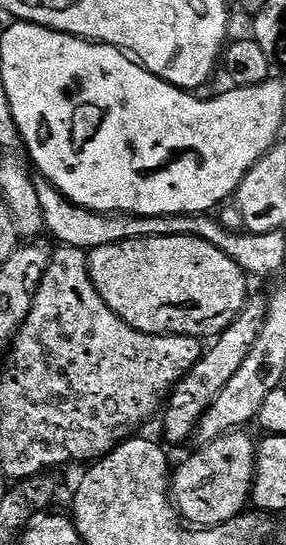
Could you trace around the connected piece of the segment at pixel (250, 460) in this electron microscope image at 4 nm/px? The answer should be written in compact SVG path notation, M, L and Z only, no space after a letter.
M240 430L238 432L230 432L229 434L225 434L224 436L222 436L221 438L217 438L216 440L206 441L206 443L204 443L202 446L199 446L203 448L197 449L196 452L193 453L192 456L189 457L188 460L185 461L184 464L176 470L176 472L174 469L173 479L171 482L171 495L173 497L173 503L180 517L182 517L182 519L186 521L188 525L194 526L196 529L215 528L218 524L224 524L225 522L229 522L234 516L244 515L245 509L248 507L249 504L251 488L255 485L255 455L257 453L256 437L251 437L249 433L250 431Z

